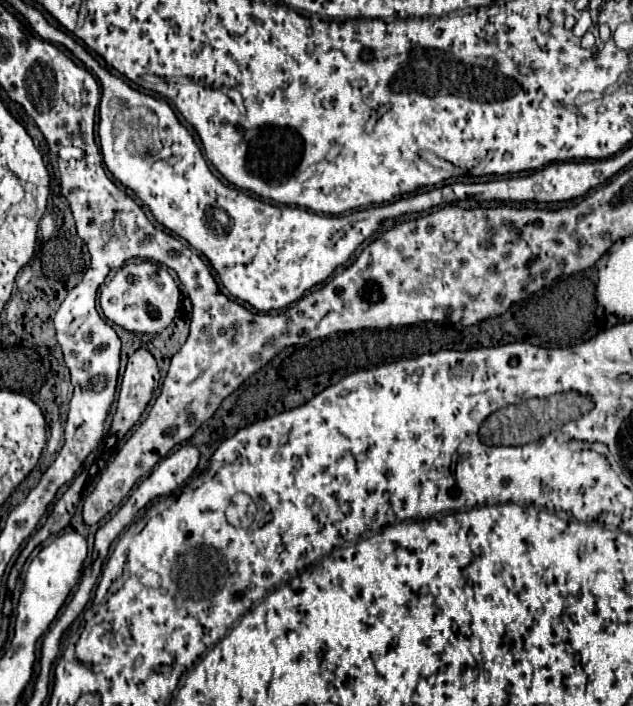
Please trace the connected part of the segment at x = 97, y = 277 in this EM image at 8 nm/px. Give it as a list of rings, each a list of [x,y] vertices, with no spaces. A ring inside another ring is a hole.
[[[80,143],[80,149],[64,147],[58,155],[58,169],[60,169],[60,187],[62,195],[68,199],[70,209],[74,213],[78,235],[84,239],[86,249],[90,253],[90,267],[84,273],[84,279],[68,291],[66,299],[62,301],[60,309],[54,315],[56,325],[102,325],[102,317],[96,311],[96,293],[98,287],[104,283],[106,275],[112,269],[120,269],[124,261],[130,259],[130,251],[138,251],[142,239],[150,225],[154,225],[136,201],[122,189],[114,185],[112,179],[104,173],[100,151],[96,143]]]

